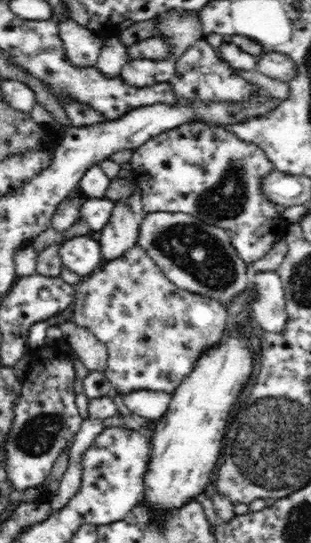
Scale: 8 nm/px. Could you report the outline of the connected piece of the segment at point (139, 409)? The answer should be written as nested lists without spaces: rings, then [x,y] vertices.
[[[139,389],[123,394],[122,398],[132,413],[154,423],[167,413],[171,396],[172,394],[163,390]]]

